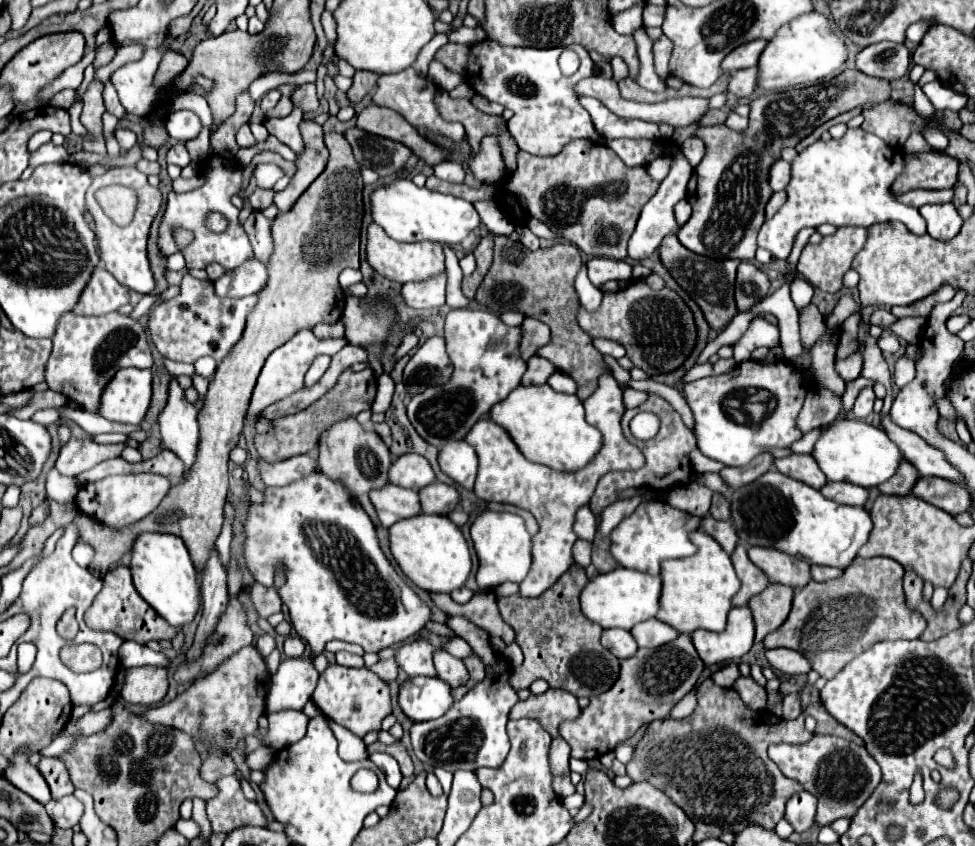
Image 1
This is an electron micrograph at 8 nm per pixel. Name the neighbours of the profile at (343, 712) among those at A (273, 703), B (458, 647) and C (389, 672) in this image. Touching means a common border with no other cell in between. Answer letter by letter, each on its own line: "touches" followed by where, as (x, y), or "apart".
A: touches (315, 686)
B: apart
C: touches (378, 676)

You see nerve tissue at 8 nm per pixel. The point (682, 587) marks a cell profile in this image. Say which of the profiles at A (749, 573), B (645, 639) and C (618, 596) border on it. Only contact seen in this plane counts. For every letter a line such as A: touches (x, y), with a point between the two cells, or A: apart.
A: touches (737, 577)
B: touches (667, 623)
C: touches (660, 596)

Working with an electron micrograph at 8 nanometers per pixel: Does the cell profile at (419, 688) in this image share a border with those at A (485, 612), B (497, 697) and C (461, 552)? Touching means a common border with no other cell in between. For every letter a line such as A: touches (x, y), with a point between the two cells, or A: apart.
A: apart
B: touches (436, 717)
C: apart

